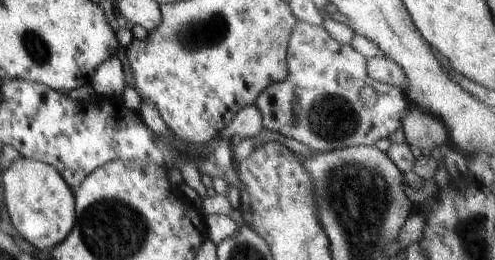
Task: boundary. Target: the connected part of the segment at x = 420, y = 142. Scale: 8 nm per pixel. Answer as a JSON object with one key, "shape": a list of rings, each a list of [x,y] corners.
{"shape":[[[410,105],[402,119],[402,127],[407,145],[417,146],[425,154],[429,154],[434,147],[447,145],[448,131],[444,124],[422,108]]]}

